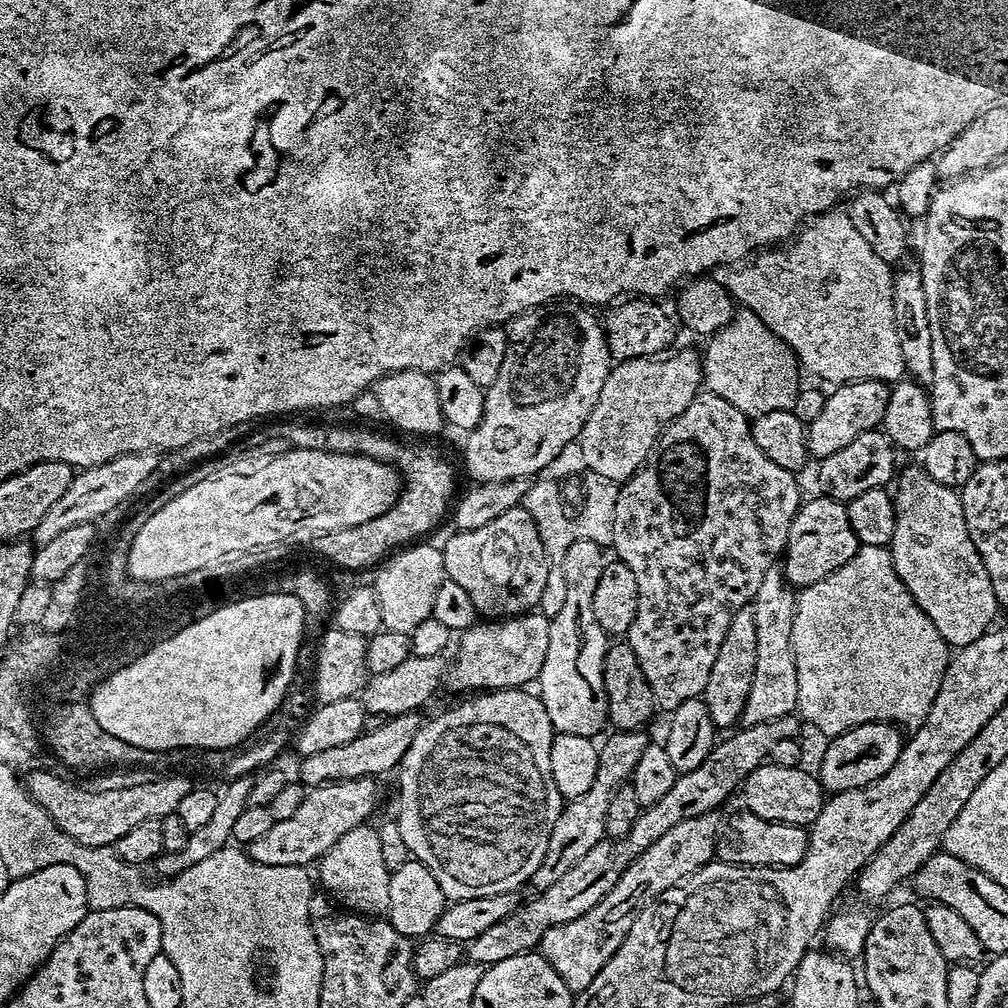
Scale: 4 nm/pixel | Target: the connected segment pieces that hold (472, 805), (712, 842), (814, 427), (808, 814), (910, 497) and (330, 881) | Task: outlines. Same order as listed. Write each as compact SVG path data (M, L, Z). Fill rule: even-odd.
M523 687L500 688L496 691L484 690L479 694L472 694L469 700L448 708L445 712L437 714L433 720L425 719L406 754L400 760L398 773L400 772L400 816L395 817L396 824L400 827L402 839L408 847L409 853L421 864L426 865L430 874L442 886L445 897L449 901L465 900L475 896L493 896L495 892L510 892L519 889L519 884L527 881L544 857L544 850L548 845L548 835L552 824L558 818L562 807L562 797L558 786L554 786L554 778L550 774L550 746L554 729L546 706L543 705L539 695L532 696Z
M707 814L694 816L670 826L666 834L639 856L624 871L622 878L604 895L598 903L578 918L565 924L555 924L540 939L538 951L558 970L558 978L566 982L568 989L577 994L586 990L594 976L610 962L610 958L622 946L632 925L632 918L648 901L686 877L697 872L703 864L713 863L716 852L716 816Z
M853 380L851 384L842 384L831 389L824 397L822 412L806 425L806 451L809 457L817 461L825 460L834 450L842 450L842 446L854 442L858 434L871 432L883 421L884 407L888 401L889 389L882 380Z
M771 762L758 765L744 779L743 792L743 807L758 818L779 824L798 824L801 826L811 826L814 818L818 818L826 799L824 787L820 784L819 779L813 773L811 776L804 769L804 766L791 768L790 766L778 766Z
M913 466L913 468L906 469L904 473L902 472L903 471L901 471L894 480L894 485L896 484L896 492L894 491L896 521L894 522L894 534L890 543L892 565L898 574L898 578L906 586L908 593L914 598L916 605L926 614L926 618L930 618L930 622L934 622L938 634L942 634L942 638L949 644L949 646L959 650L964 648L970 642L974 642L981 634L989 631L989 629L993 627L994 621L992 621L992 619L995 618L996 612L998 613L994 586L990 586L990 574L986 574L986 566L982 566L982 558L978 554L978 550L970 538L970 530L966 526L966 514L962 510L959 491L955 488L942 486L942 482L934 482L934 478L930 478L930 474L926 474L923 468L919 466Z
M368 824L348 830L319 859L321 887L345 907L361 915L380 916L389 906L391 871L382 859L380 838L375 827Z

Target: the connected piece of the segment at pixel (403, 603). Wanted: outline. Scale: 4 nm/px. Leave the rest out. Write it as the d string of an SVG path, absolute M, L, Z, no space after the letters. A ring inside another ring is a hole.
M416 542L387 557L375 571L374 589L379 601L380 623L389 632L411 633L424 619L431 617L436 587L445 579L444 554L428 542Z

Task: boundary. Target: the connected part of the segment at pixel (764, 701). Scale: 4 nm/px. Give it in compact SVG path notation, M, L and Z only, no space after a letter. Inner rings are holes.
M776 566L762 578L762 586L758 586L758 594L752 599L750 607L754 614L754 630L758 633L758 650L754 658L754 680L750 682L750 694L739 719L741 725L765 724L797 711L798 672L792 653L792 622L797 599L797 593Z

